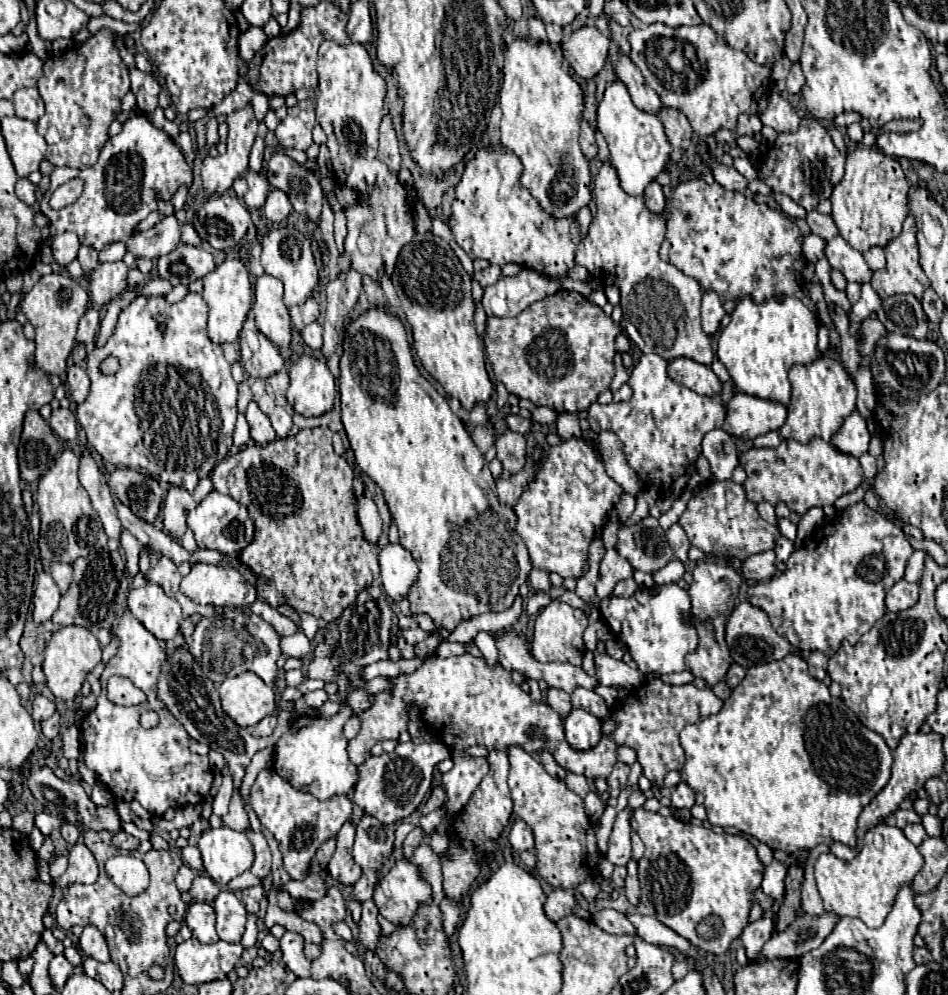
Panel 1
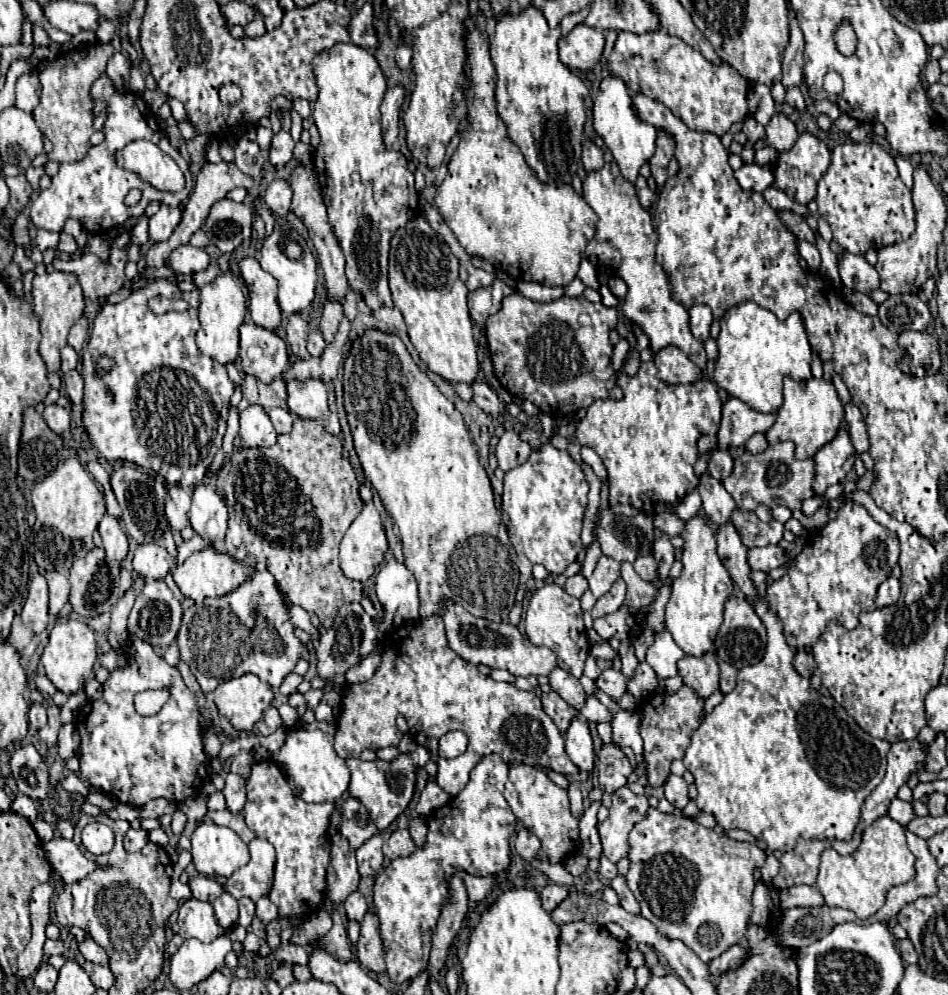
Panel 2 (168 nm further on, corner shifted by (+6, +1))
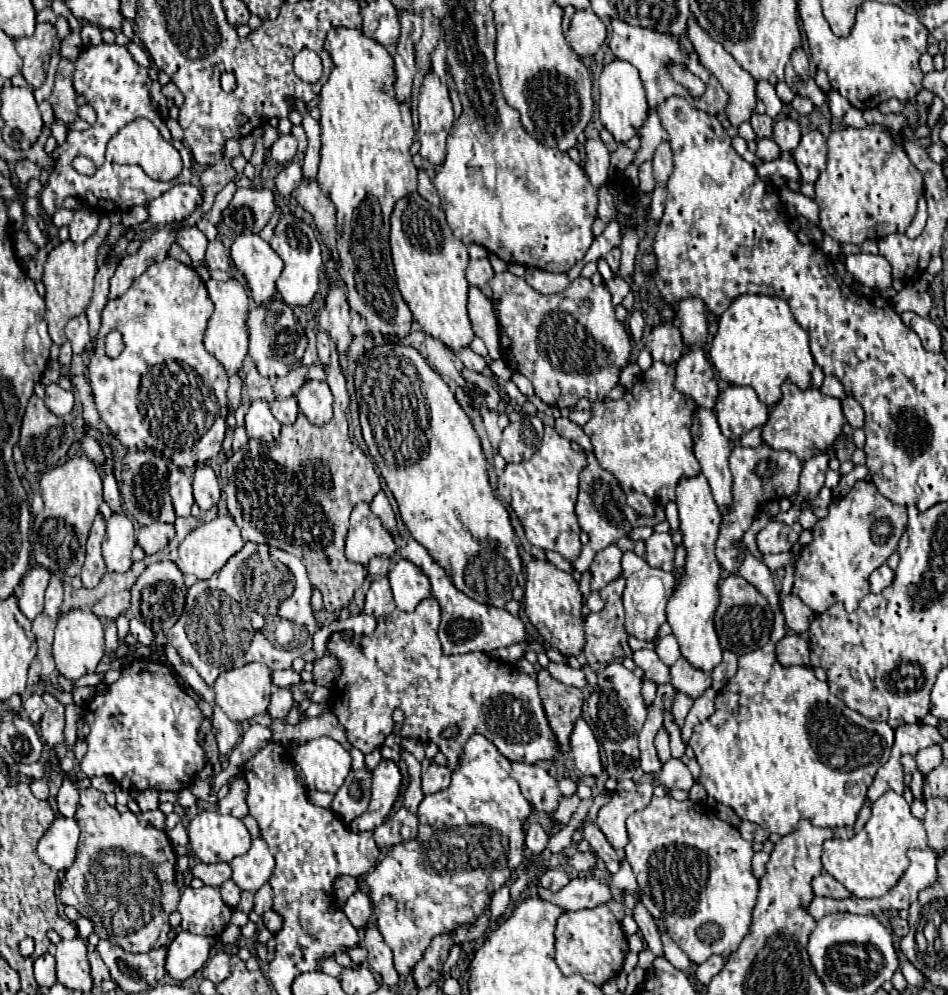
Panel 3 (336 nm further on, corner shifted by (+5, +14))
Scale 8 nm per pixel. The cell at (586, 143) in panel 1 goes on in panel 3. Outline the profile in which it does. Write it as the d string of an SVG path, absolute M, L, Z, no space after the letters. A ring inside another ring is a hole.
M601 139L587 141L583 169L589 175L589 179L595 185L595 189L599 189L601 185L605 185L607 171L609 171L609 151L605 149L605 145L603 145Z

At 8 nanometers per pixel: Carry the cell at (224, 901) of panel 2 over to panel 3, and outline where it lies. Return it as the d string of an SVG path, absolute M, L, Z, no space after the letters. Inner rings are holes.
M231 879L225 881L219 889L221 889L221 897L223 897L223 901L225 901L231 909L235 909L237 903L239 903L239 893L241 893L241 889L239 889Z

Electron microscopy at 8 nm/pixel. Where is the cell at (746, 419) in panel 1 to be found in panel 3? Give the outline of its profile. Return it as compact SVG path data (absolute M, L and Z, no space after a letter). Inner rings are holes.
M735 385L727 387L719 395L715 411L723 433L731 441L739 439L753 427L763 427L769 417L767 405L759 401L757 393L751 387L735 387Z

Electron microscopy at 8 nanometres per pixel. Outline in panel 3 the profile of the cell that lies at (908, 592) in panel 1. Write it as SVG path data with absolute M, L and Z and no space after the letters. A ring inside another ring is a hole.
M881 565L879 569L875 569L871 573L871 577L869 577L869 581L871 581L871 593L881 593L885 587L889 587L893 583L893 577L895 577L895 573L887 565Z

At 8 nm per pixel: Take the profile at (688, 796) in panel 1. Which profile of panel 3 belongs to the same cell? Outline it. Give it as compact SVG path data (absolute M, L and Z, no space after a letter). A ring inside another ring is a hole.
M671 757L663 765L663 769L659 773L659 783L663 787L667 787L667 789L685 789L685 791L689 791L695 781L693 781L687 765L681 759L673 759Z

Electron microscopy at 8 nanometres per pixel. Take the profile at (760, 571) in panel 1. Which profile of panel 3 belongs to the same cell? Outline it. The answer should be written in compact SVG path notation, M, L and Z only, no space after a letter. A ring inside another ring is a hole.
M769 519L769 523L757 533L757 547L759 547L759 551L763 555L791 551L793 543L791 543L789 535L791 535L791 527L789 525Z

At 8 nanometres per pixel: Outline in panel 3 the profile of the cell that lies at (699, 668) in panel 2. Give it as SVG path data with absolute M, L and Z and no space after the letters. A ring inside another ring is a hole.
M679 659L671 667L671 685L679 691L689 695L691 699L697 699L703 695L705 689L711 687L711 675L695 669L687 659Z

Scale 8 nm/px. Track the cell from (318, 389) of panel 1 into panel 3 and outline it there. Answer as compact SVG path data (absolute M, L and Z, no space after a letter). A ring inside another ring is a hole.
M307 381L297 393L299 411L313 425L325 425L333 417L333 395L325 381Z

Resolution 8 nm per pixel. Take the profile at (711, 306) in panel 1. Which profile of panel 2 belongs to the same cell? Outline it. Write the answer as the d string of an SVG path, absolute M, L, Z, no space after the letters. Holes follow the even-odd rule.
M696 304L688 310L690 314L690 328L692 328L692 334L706 342L708 336L710 336L710 324L712 324L712 310L708 310L708 306L704 304Z

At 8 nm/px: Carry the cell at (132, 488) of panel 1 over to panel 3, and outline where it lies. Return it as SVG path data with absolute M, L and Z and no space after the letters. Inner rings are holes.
M135 451L123 457L123 475L121 475L119 491L127 513L139 525L151 525L155 521L163 521L163 523L175 521L175 511L167 489L167 465L161 457L155 457L153 451Z

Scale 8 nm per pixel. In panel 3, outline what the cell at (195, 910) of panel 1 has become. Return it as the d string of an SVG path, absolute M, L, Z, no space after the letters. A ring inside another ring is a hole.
M187 887L177 905L181 913L181 927L195 935L219 937L229 925L231 909L223 903L219 887Z

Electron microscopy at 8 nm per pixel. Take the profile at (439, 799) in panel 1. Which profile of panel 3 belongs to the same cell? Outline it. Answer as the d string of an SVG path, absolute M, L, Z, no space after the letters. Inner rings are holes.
M431 763L427 767L427 771L423 773L423 793L425 795L433 795L437 791L443 791L443 789L449 787L449 781L451 781L449 767Z

